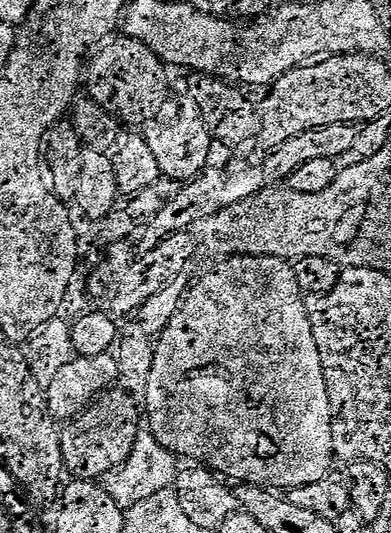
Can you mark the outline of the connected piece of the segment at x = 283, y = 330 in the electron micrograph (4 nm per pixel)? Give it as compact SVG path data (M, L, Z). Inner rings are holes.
M233 257L219 262L213 273L197 280L189 288L180 310L170 319L158 340L155 342L153 370L150 371L149 386L143 404L146 409L146 425L150 432L177 458L189 457L189 462L203 463L207 468L231 479L236 483L248 482L251 485L271 487L276 491L297 489L333 472L334 439L332 438L332 412L330 395L326 387L326 375L322 371L322 355L318 355L318 343L314 343L314 331L310 327L305 294L294 279L292 265L278 257Z

